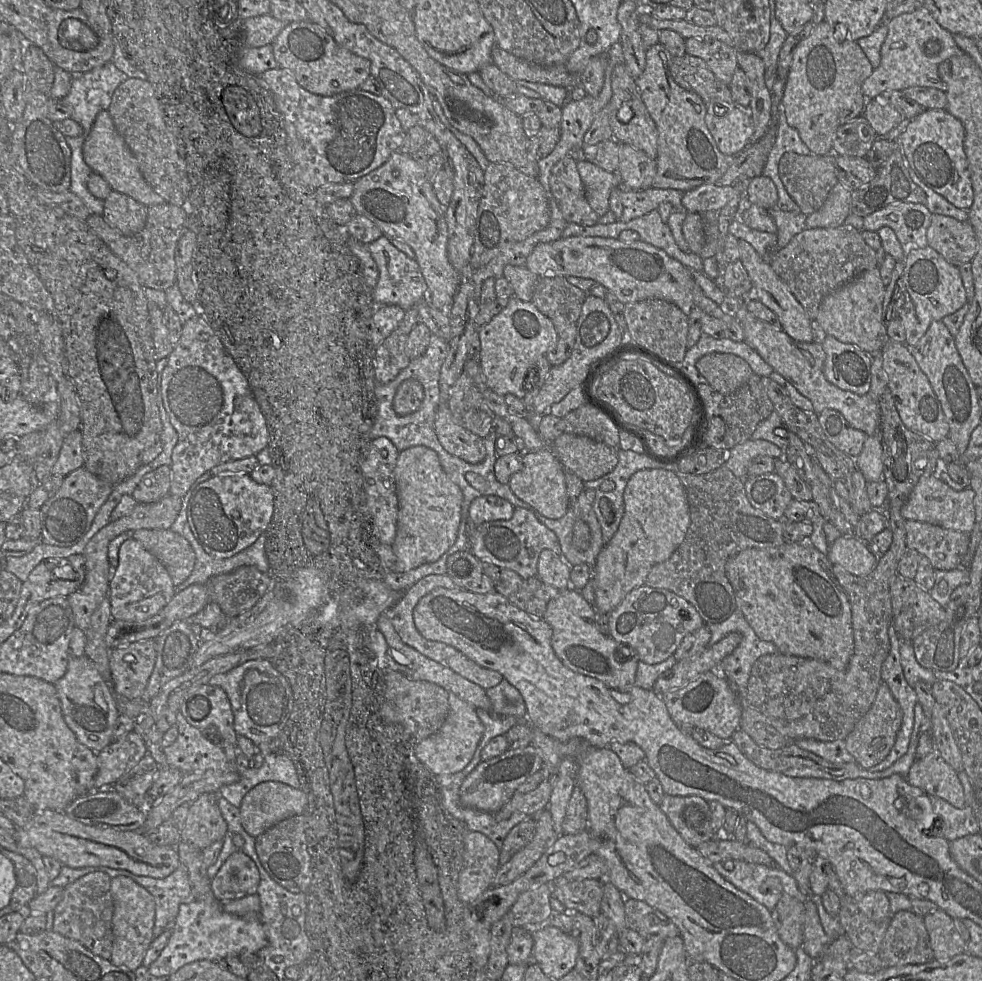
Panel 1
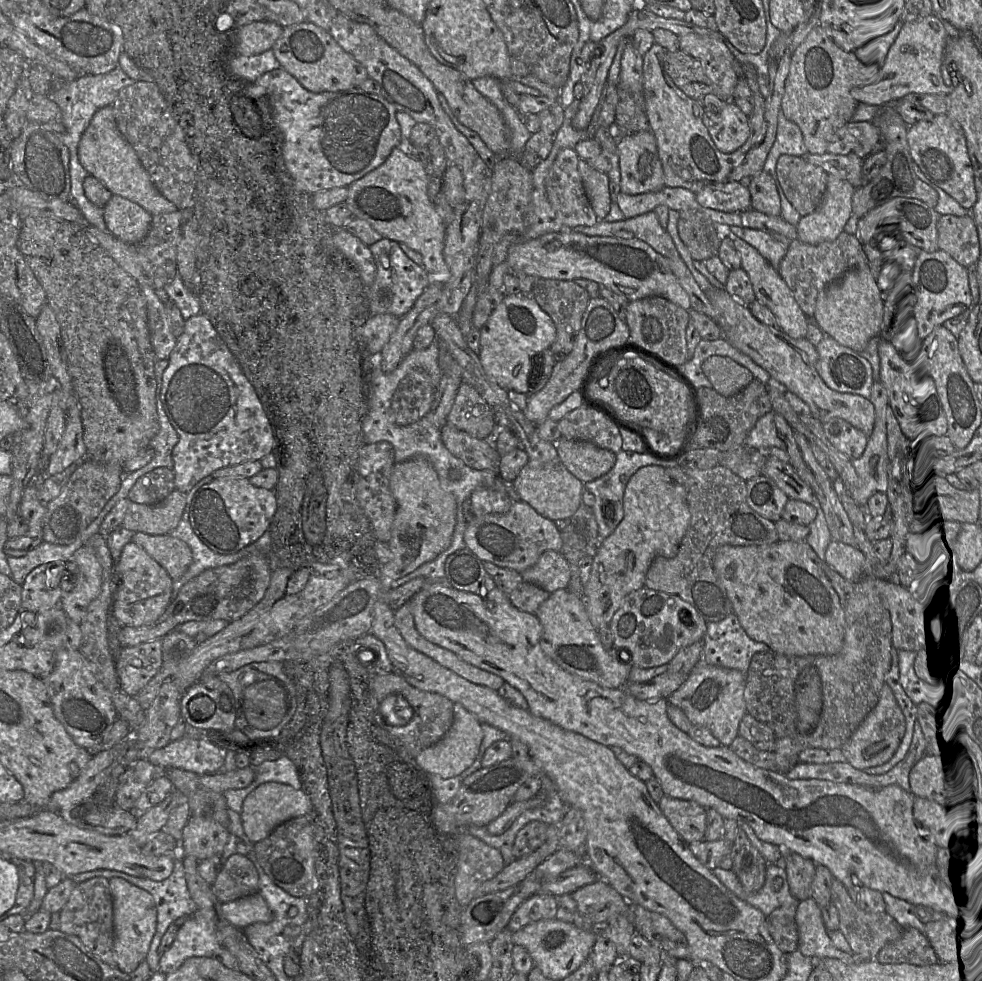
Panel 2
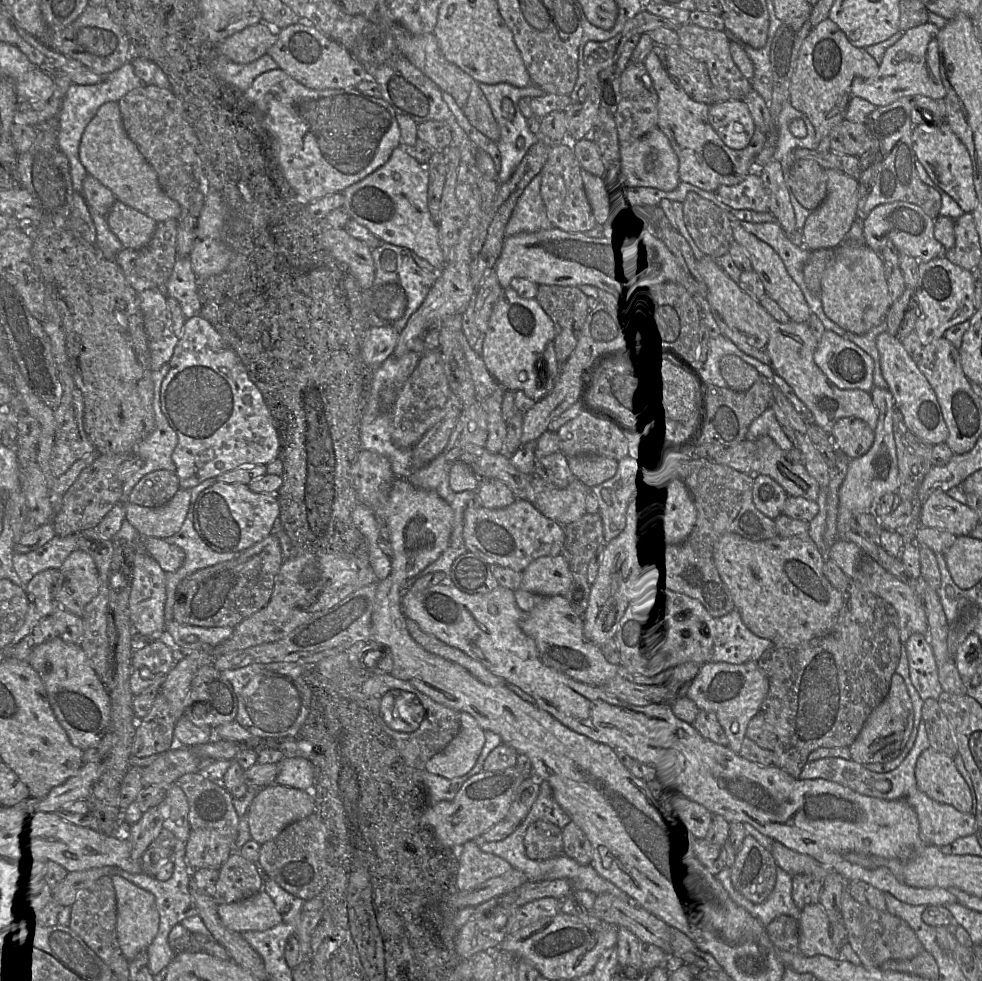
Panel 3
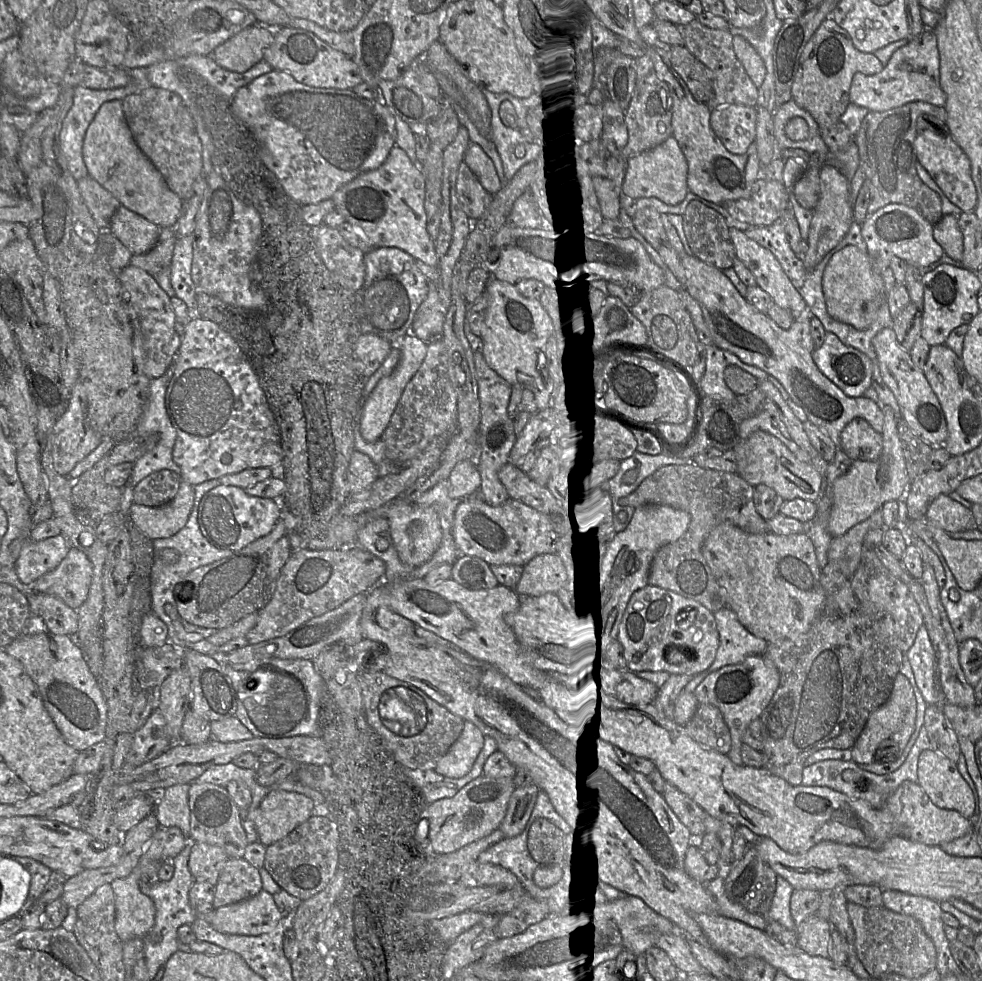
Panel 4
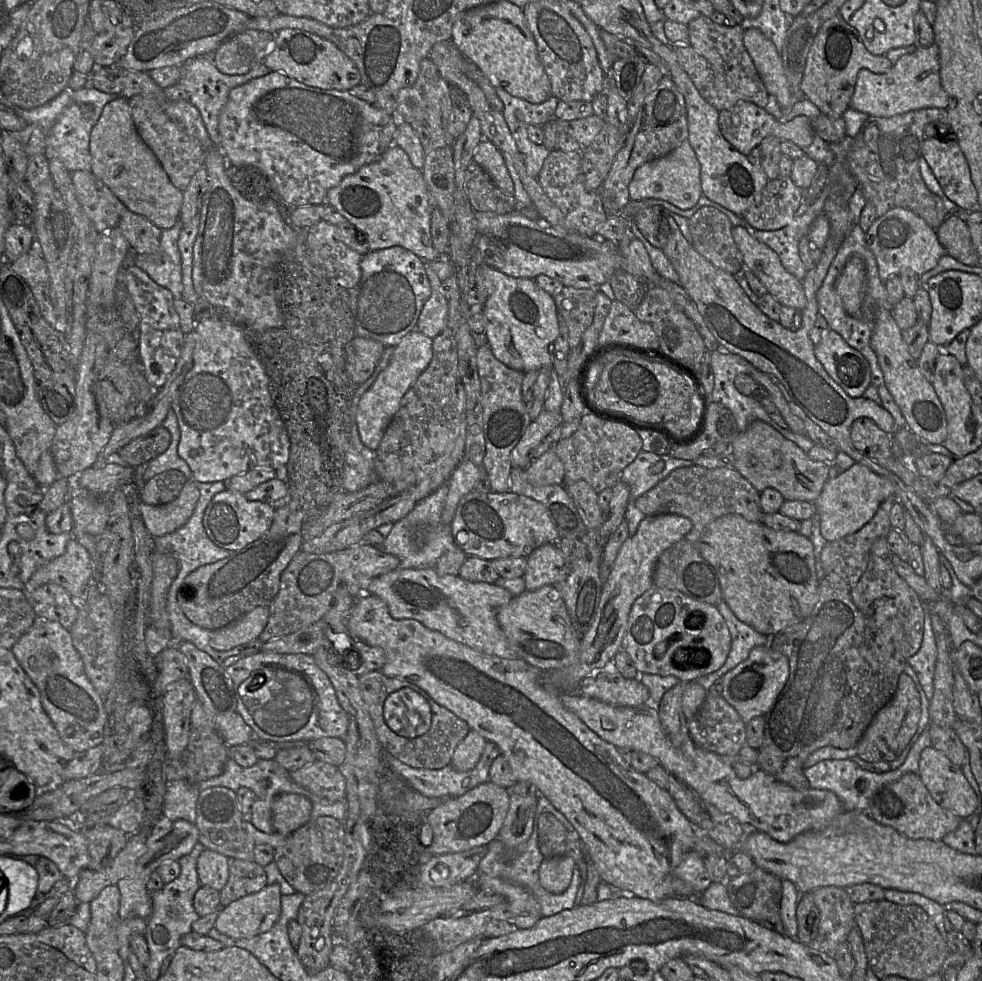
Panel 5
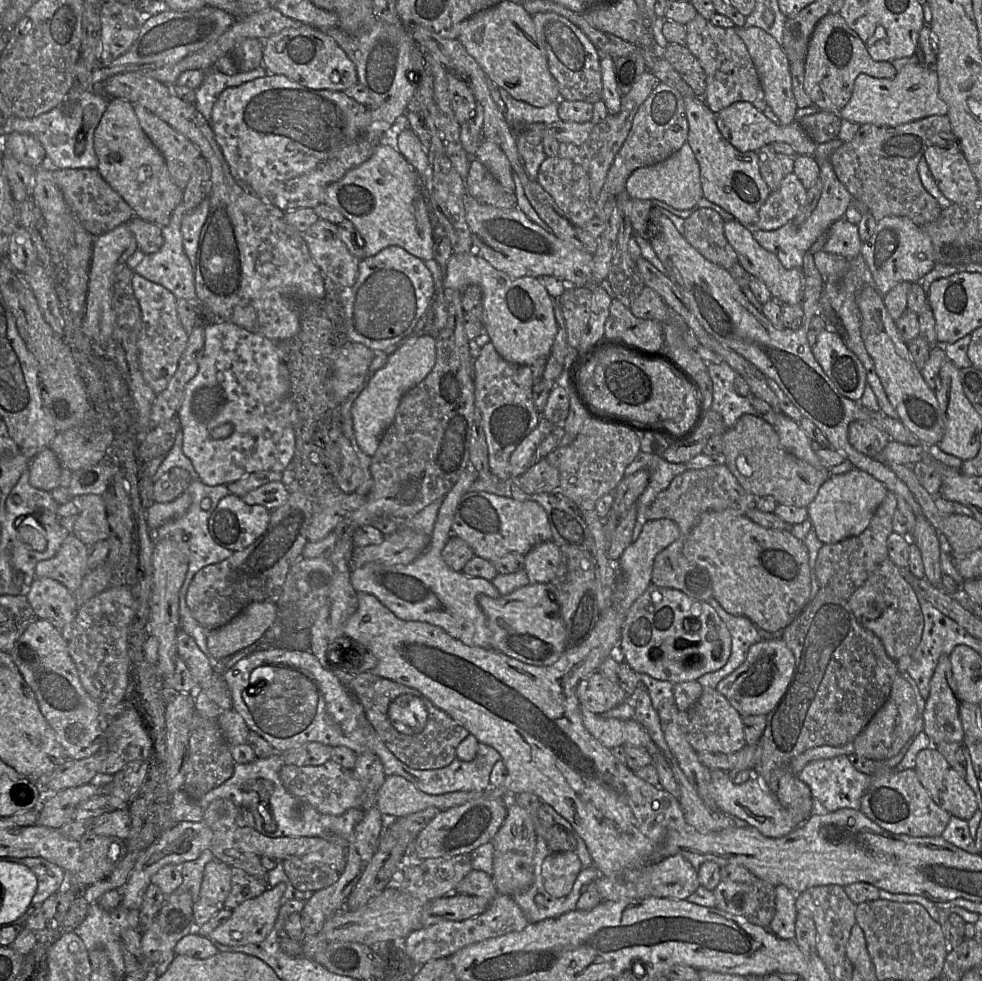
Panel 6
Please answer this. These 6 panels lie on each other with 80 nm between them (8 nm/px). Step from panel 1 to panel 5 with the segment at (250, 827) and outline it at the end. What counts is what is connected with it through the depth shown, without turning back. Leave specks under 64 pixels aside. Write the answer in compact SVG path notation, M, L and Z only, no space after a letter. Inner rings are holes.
M280 793L272 802L271 812L273 833L289 835L311 818L312 802L301 794Z

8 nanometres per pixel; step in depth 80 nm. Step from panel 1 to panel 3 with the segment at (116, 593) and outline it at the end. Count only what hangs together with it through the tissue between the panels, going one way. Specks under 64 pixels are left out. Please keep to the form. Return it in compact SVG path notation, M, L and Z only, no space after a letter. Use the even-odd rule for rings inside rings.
M143 546L136 547L133 559L132 584L129 595L129 615L132 626L138 636L144 639L160 639L165 635L164 605L166 600L166 572L156 560L143 550Z

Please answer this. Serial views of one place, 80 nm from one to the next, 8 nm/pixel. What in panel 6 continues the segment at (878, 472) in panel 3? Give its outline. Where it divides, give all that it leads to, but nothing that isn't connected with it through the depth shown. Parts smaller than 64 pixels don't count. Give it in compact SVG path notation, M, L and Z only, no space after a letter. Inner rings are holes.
M858 468L830 475L807 508L818 539L824 544L833 544L861 534L870 524L888 491L883 481Z

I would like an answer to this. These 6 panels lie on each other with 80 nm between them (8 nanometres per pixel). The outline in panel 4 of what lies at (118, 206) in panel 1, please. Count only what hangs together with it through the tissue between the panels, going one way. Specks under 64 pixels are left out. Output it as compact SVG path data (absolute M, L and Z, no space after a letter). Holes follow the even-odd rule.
M121 205L111 219L109 230L132 255L138 255L145 254L156 246L160 229L156 224Z

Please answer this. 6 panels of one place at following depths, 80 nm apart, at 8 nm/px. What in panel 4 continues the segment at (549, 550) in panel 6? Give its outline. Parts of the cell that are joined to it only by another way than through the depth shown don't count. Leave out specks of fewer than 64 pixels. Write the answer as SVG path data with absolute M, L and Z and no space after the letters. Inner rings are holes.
M558 552L535 555L523 566L521 579L515 587L518 595L541 596L546 593L557 593L567 578L567 567Z

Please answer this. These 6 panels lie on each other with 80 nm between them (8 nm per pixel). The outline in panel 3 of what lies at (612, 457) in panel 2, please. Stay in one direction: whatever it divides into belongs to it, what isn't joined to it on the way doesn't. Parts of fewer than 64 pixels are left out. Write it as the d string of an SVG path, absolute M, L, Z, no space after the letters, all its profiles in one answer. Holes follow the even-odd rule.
M579 455L568 457L568 465L577 479L592 488L616 474L618 461L604 456Z

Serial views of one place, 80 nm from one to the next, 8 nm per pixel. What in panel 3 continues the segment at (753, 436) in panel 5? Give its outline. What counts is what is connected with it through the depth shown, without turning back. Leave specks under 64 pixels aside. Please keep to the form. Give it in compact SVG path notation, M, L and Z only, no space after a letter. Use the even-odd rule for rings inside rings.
M762 436L756 441L756 459L752 464L754 476L764 475L775 481L788 497L802 497L806 500L816 501L820 492L817 481L811 477L805 466L787 459L785 452L769 436Z

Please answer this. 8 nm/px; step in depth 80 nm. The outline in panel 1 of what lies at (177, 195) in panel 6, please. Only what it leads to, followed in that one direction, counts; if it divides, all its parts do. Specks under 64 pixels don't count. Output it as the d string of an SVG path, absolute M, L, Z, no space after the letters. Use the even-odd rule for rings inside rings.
M108 110L101 111L96 116L93 127L83 145L83 157L92 171L101 175L112 190L126 194L146 207L166 203L144 179L136 158L117 132Z

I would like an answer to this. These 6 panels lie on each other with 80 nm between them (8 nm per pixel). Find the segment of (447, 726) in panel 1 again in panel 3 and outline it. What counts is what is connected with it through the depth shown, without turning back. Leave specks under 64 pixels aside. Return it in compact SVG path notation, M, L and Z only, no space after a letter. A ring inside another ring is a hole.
M466 712L459 713L460 729L452 741L425 765L433 774L453 779L468 773L483 748L484 730Z

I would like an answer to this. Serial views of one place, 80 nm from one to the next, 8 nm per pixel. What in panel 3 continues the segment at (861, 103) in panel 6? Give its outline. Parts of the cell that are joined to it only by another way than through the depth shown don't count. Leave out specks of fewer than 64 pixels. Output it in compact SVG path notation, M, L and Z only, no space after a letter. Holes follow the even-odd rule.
M926 22L905 31L902 37L885 51L874 76L853 79L853 97L865 99L876 107L887 106L906 96L922 95L932 99L944 99L946 89L940 76L939 30L934 24Z

